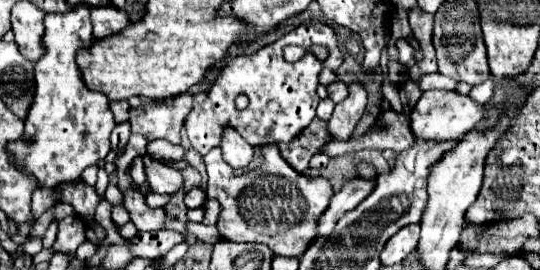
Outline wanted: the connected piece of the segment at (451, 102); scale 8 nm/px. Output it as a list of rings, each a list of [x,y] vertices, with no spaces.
[[[433,89],[425,91],[417,105],[411,111],[411,129],[421,139],[457,139],[465,133],[469,133],[485,115],[485,107],[477,101],[473,101],[469,95],[461,95],[459,91],[447,91],[447,89]]]

